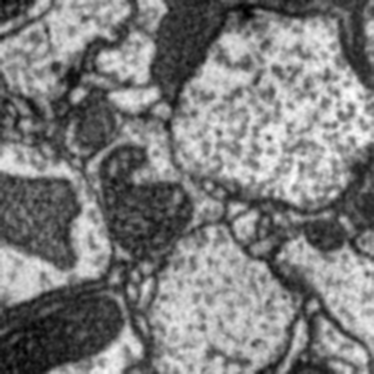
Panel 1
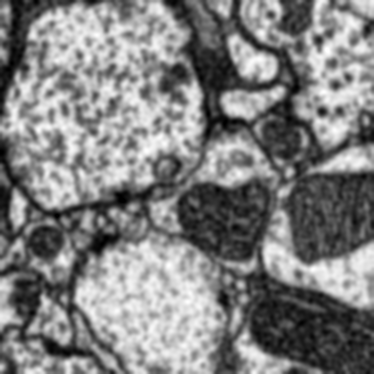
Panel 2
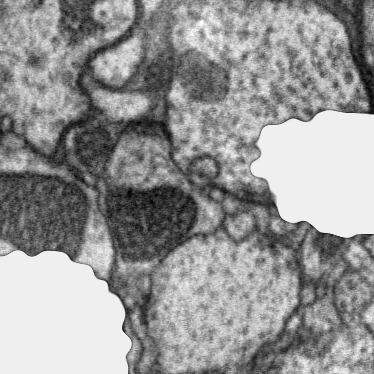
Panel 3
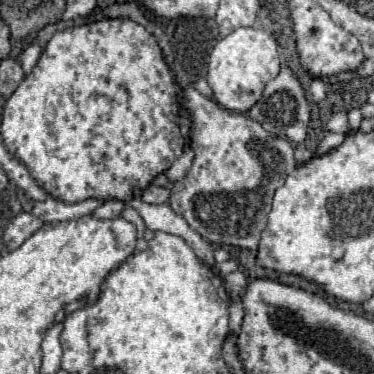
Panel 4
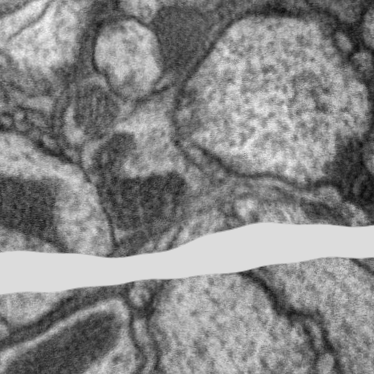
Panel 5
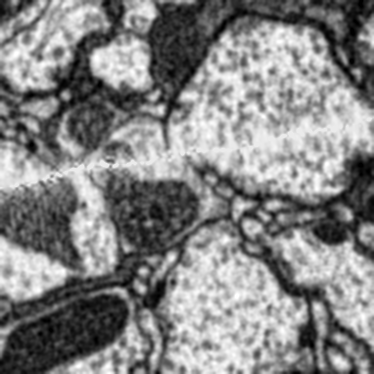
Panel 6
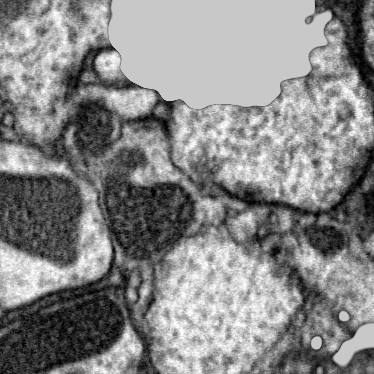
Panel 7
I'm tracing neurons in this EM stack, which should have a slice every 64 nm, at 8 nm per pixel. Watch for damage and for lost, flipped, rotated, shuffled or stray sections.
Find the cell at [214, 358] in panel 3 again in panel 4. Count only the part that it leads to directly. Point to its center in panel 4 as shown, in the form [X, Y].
[155, 336]

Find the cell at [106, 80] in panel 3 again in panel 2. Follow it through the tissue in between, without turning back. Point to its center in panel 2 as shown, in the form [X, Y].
[254, 66]

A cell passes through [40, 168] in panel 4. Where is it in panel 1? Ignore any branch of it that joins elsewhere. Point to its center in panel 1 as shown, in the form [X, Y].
[275, 112]

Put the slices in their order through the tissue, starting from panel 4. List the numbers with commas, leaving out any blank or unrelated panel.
4, 5, 6, 1, 7, 2, 3

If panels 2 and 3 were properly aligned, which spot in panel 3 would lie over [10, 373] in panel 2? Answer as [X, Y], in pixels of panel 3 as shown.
[363, 373]

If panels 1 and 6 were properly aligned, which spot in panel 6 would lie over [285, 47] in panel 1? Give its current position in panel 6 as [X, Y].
[278, 49]

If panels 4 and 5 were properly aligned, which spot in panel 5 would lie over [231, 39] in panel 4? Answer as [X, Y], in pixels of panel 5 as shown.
[141, 28]

